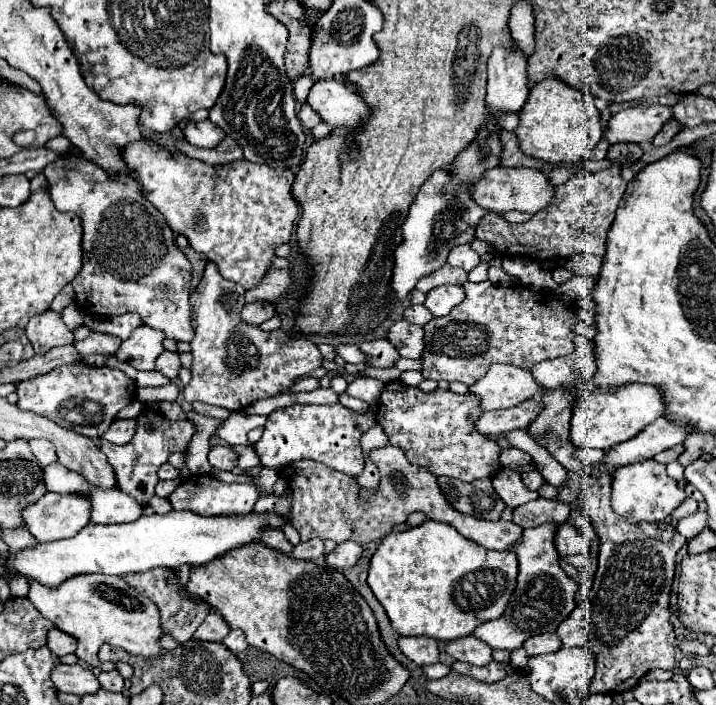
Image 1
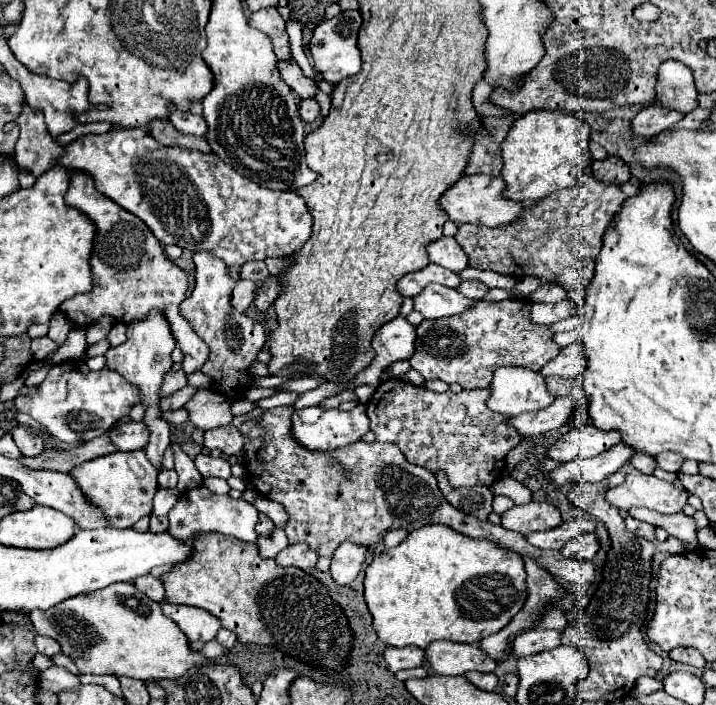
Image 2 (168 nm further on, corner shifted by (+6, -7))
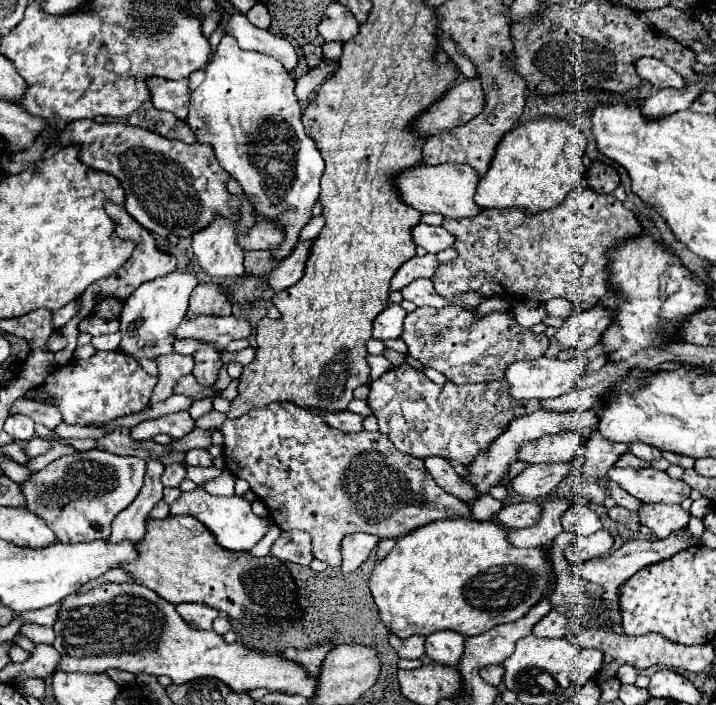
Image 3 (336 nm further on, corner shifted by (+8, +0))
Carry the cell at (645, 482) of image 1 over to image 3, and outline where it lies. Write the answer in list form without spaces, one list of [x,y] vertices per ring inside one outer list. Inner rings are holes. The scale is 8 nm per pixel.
[[[619,469],[609,471],[609,479],[615,481],[629,495],[643,503],[681,503],[689,497],[691,487],[681,479],[671,479],[665,471],[649,469]]]

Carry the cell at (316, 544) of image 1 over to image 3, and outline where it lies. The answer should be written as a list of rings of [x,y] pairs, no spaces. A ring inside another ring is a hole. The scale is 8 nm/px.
[[[289,531],[281,533],[281,537],[271,547],[271,555],[281,559],[283,563],[299,563],[311,565],[311,535],[305,531]]]

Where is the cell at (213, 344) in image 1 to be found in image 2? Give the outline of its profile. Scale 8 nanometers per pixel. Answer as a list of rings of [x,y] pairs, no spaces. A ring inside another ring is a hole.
[[[195,252],[193,262],[197,266],[197,282],[191,296],[181,302],[179,312],[189,320],[191,328],[211,350],[209,360],[203,366],[203,372],[215,380],[215,384],[225,396],[241,398],[251,382],[247,368],[251,362],[257,360],[257,352],[265,344],[265,328],[253,318],[231,308],[229,300],[235,280],[227,274],[227,264],[223,260],[207,252]]]

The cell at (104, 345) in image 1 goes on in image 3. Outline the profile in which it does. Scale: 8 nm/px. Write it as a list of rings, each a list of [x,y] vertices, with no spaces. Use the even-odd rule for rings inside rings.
[[[113,333],[113,335],[101,335],[101,337],[93,337],[91,339],[91,345],[95,349],[105,349],[105,351],[111,351],[111,349],[117,349],[117,343],[121,341],[121,335],[119,333]]]

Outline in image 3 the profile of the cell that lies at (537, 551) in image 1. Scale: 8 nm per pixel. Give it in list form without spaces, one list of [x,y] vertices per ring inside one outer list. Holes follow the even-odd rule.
[[[569,505],[569,509],[561,517],[561,525],[565,531],[571,531],[573,535],[591,535],[601,529],[599,515],[589,509],[587,505]]]

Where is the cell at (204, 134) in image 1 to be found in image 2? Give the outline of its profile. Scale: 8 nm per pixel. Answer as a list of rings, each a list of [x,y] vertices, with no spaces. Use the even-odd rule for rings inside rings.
[[[171,110],[169,114],[171,124],[185,134],[193,134],[193,136],[205,136],[207,132],[207,124],[203,122],[203,116],[191,114],[191,112],[181,112],[181,110]]]

